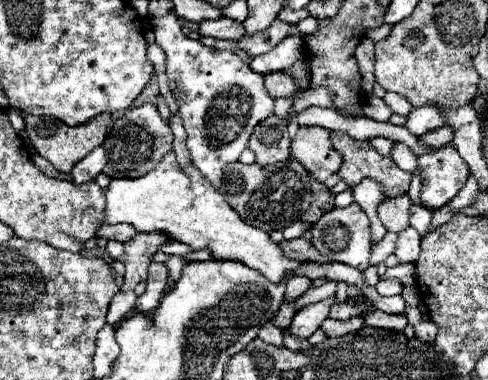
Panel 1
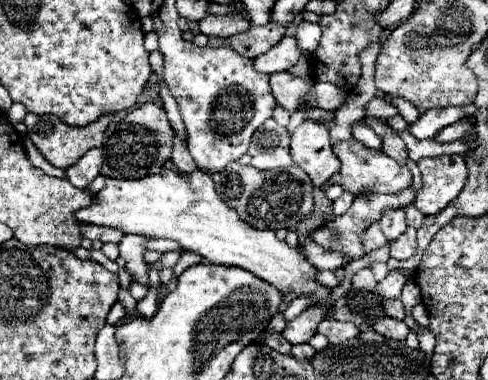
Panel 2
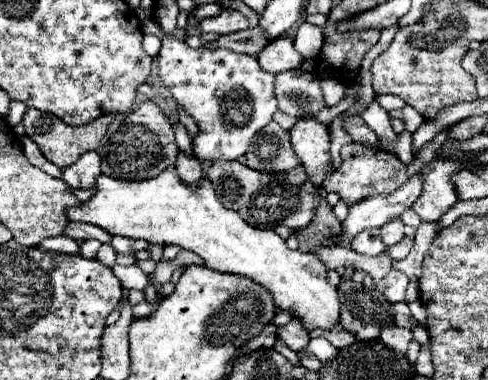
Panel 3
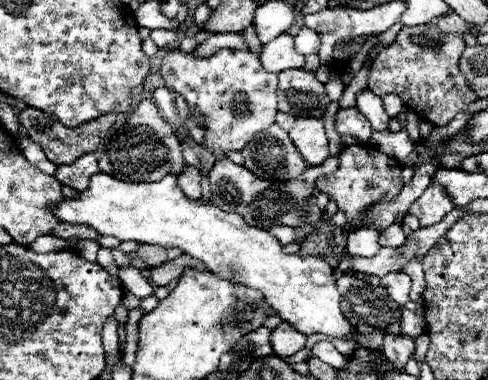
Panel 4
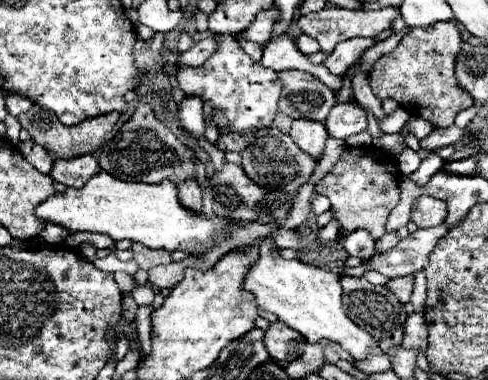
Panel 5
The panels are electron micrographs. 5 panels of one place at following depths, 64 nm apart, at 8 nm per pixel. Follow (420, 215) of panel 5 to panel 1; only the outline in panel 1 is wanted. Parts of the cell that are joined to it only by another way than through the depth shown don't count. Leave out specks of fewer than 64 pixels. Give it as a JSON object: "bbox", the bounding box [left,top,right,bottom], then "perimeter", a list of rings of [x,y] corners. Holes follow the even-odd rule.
{"bbox":[418,146,468,210],"perimeter":[[[442,146],[442,148],[436,148],[436,150],[420,156],[418,166],[420,166],[420,176],[424,178],[420,198],[422,198],[422,204],[430,210],[436,210],[436,208],[442,208],[444,204],[448,204],[462,190],[462,186],[468,180],[468,164],[464,164],[464,160],[460,160],[460,154],[452,146]]]}

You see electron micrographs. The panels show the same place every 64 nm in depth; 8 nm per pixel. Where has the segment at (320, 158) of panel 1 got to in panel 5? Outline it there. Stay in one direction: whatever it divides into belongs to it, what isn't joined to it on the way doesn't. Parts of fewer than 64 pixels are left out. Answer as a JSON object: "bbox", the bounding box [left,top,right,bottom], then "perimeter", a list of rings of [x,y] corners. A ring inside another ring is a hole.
{"bbox":[290,120,328,160],"perimeter":[[[294,120],[292,130],[290,130],[292,140],[314,160],[320,160],[324,154],[324,144],[328,138],[328,132],[324,128],[324,122],[314,122],[314,120]]]}

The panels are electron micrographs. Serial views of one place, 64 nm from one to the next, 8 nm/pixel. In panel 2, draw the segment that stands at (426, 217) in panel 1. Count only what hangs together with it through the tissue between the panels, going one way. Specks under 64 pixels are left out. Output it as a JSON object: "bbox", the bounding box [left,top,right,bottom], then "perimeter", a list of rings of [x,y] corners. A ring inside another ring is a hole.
{"bbox":[406,204,424,228],"perimeter":[[[408,204],[406,206],[406,222],[408,226],[414,226],[414,228],[420,228],[424,224],[424,214],[414,206],[414,204]]]}

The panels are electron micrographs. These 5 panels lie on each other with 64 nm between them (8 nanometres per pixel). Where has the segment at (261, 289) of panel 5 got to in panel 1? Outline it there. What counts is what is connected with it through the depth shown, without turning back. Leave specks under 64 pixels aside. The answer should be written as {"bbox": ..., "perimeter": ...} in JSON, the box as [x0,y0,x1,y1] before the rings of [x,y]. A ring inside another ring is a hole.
{"bbox":[104,152,300,282],"perimeter":[[[168,152],[160,166],[142,178],[110,180],[106,190],[106,218],[104,224],[132,224],[140,232],[166,232],[172,240],[184,242],[194,250],[210,248],[214,258],[240,260],[250,268],[262,272],[268,280],[280,282],[288,270],[298,268],[300,262],[282,254],[276,242],[260,230],[252,228],[228,206],[222,194],[212,190],[208,180],[196,172],[194,164],[180,166],[174,152]]]}

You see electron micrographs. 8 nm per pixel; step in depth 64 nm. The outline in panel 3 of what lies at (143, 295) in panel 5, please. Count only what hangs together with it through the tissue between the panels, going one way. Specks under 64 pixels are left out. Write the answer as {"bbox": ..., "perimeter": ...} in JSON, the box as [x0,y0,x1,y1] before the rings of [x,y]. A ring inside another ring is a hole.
{"bbox":[112,264,148,290],"perimeter":[[[134,264],[134,266],[114,266],[112,272],[120,278],[124,288],[136,288],[136,290],[144,290],[148,284],[148,276]]]}

